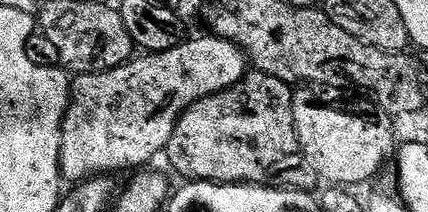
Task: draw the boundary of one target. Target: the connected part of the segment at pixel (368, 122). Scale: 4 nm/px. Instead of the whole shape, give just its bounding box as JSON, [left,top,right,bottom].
[295,101,398,188]

